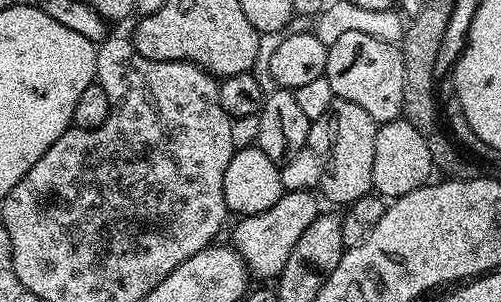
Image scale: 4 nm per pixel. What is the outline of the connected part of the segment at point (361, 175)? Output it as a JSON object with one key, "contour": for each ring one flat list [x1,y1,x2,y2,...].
{"contour":[[334,99,333,105,309,125,308,148,319,158,319,192,333,204,344,206,373,192,371,169,375,167,375,134,379,125,355,102]]}

